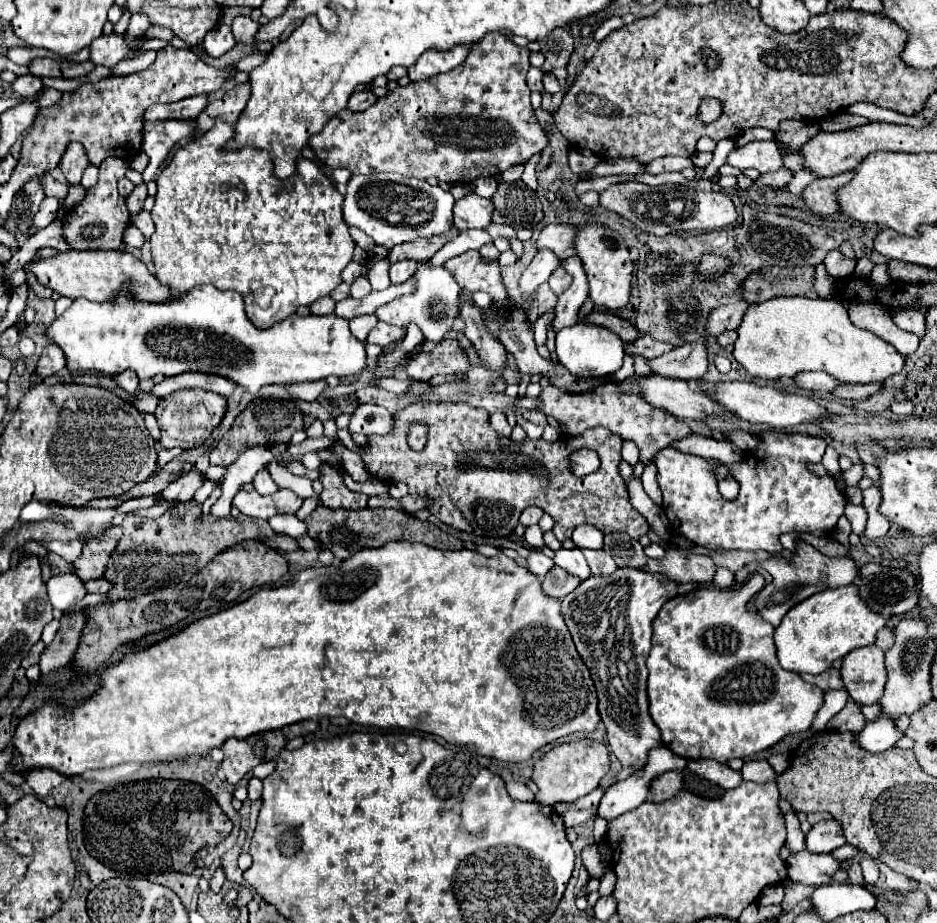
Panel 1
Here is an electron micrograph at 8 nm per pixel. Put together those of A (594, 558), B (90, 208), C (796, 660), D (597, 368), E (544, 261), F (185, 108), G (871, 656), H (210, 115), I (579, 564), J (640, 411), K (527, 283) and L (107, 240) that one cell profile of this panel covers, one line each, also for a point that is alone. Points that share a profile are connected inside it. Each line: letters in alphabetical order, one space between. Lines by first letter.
A
B L
C
D
E K
F
G
H
I
J

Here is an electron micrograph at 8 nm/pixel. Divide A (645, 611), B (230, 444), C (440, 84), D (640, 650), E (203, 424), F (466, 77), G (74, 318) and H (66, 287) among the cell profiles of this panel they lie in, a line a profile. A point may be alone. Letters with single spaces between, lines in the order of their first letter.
A D
B
C F
E
G
H

